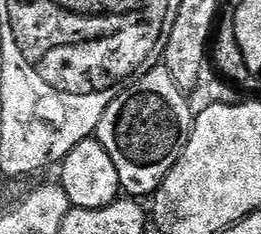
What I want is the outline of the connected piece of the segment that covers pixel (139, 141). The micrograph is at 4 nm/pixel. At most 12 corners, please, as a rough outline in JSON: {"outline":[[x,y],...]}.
{"outline":[[164,66],[107,106],[96,138],[127,197],[153,197],[194,126]]}

